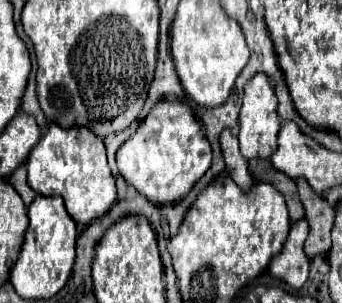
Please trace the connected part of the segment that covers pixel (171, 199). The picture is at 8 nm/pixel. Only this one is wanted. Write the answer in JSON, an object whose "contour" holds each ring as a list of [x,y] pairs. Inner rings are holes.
{"contour":[[[162,99],[138,125],[136,133],[118,149],[116,161],[120,175],[128,185],[152,203],[164,205],[178,203],[190,193],[194,183],[208,171],[212,151],[190,105],[178,99]]]}

